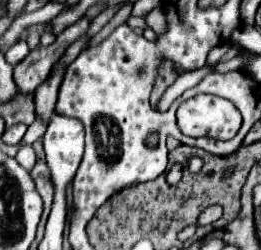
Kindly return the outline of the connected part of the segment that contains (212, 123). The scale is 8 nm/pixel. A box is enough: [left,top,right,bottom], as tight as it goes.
[189,106,239,140]

